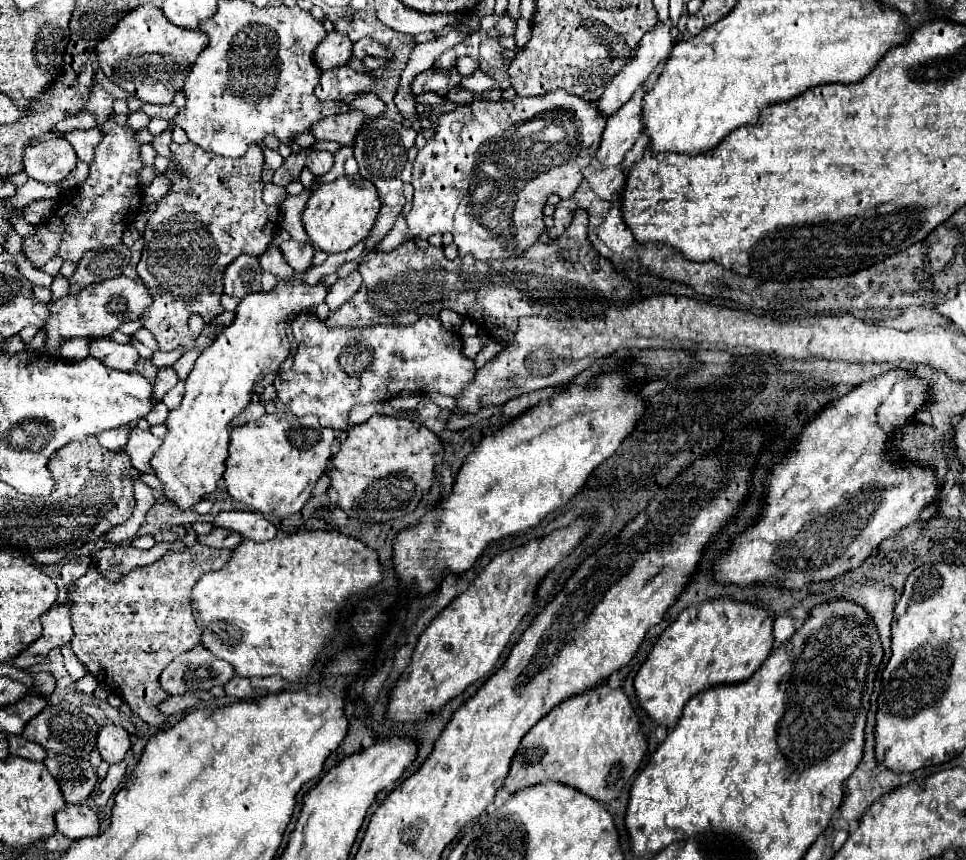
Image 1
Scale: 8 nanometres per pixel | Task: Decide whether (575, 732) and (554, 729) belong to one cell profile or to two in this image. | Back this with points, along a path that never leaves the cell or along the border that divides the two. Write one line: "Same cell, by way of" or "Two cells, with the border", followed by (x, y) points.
Same cell, by way of (565, 736)

